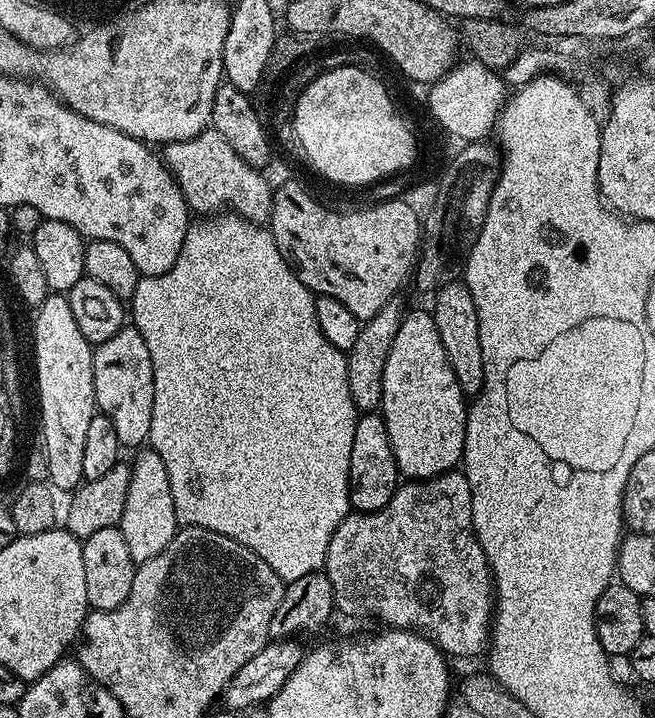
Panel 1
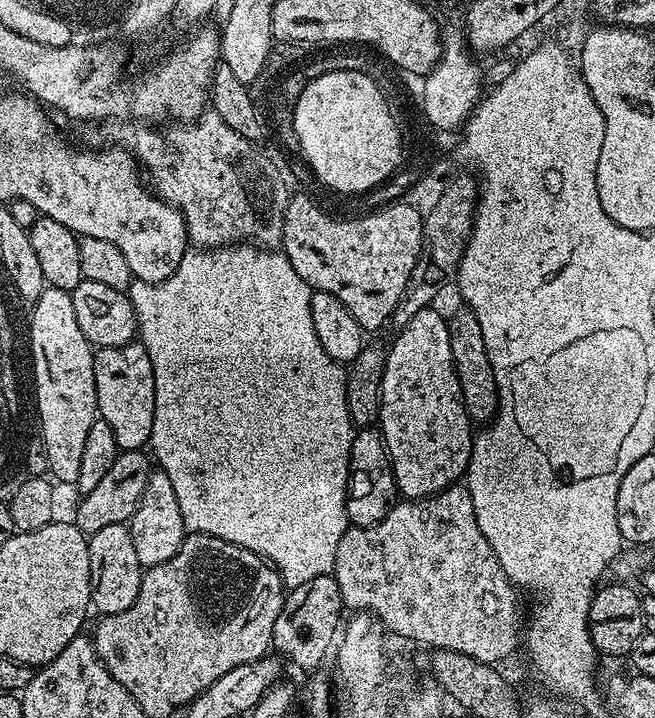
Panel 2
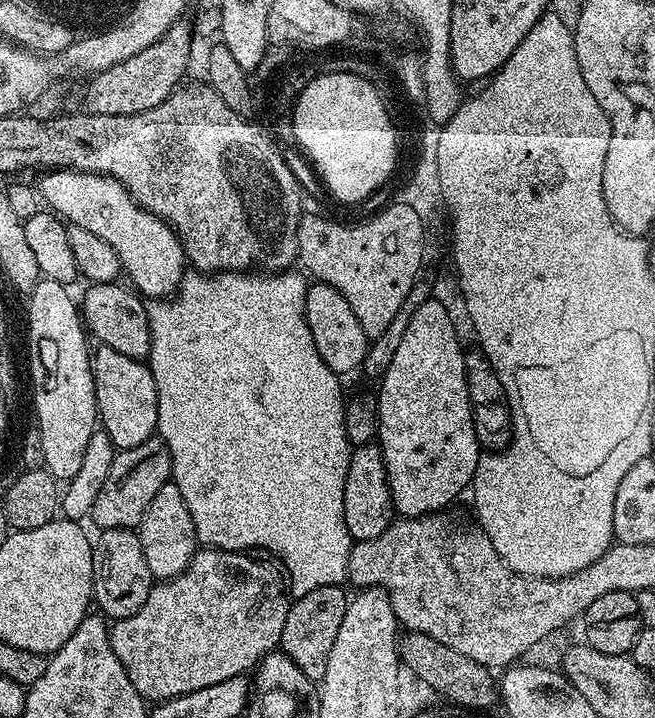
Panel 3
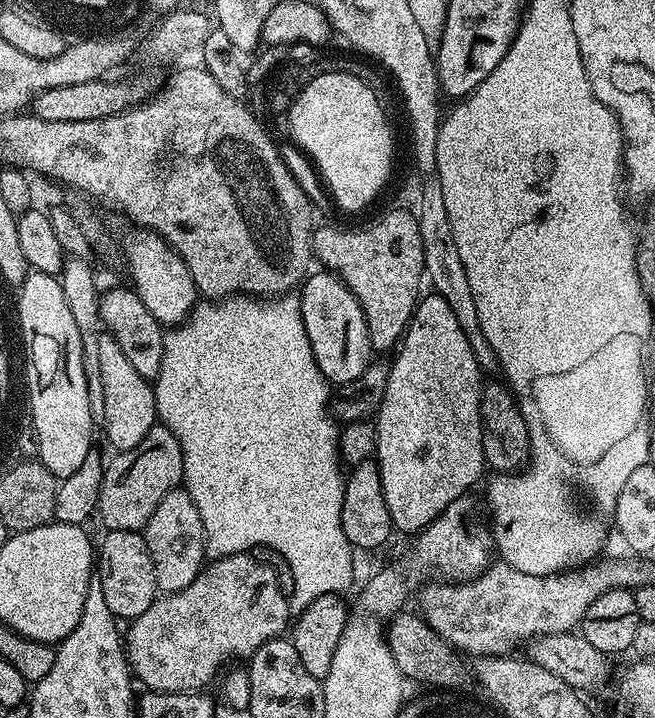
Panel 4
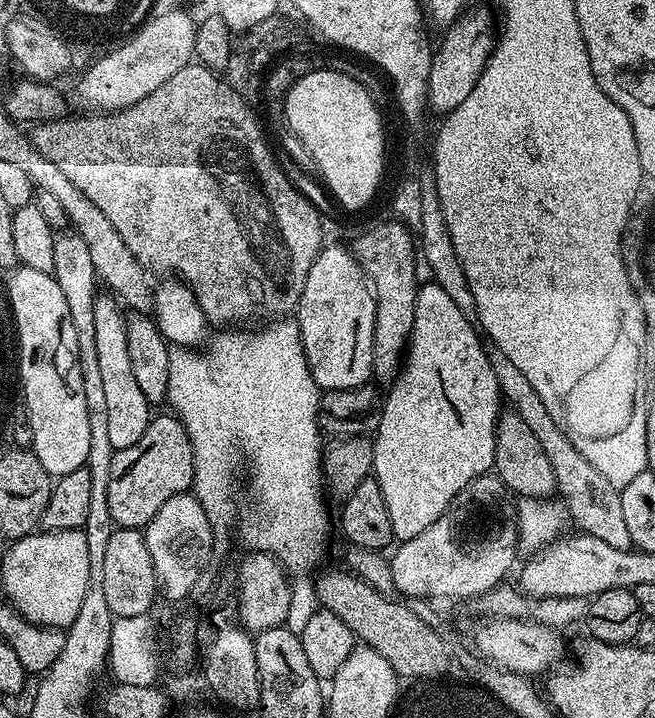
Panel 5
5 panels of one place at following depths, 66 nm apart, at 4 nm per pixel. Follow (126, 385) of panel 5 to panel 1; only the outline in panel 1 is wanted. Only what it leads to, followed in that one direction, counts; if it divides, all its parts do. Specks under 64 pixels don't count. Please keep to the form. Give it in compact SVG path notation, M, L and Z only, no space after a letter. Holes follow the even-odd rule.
M135 326L120 328L118 334L95 345L92 373L96 407L110 418L120 445L131 450L147 445L150 417L154 414L154 366L150 362L150 350L146 350L146 338L138 334Z

